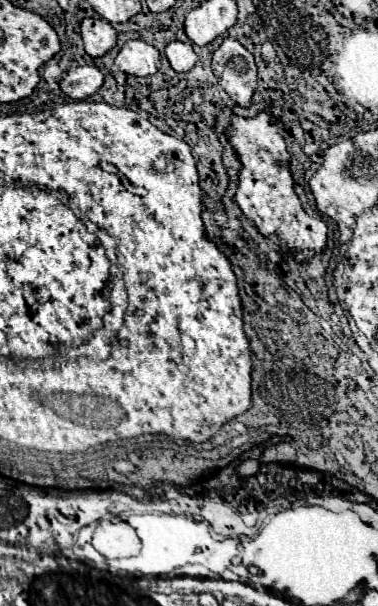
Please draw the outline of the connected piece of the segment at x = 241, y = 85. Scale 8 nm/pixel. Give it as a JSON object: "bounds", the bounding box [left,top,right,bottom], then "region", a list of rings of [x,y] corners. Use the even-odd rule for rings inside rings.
{"bounds":[213,37,257,107],"region":[[[225,37],[213,51],[213,73],[233,101],[241,107],[251,105],[251,95],[257,87],[257,65],[237,39]]]}

